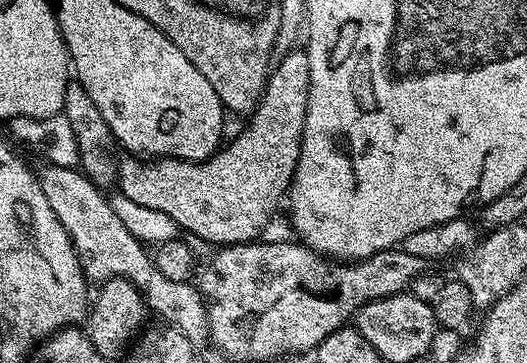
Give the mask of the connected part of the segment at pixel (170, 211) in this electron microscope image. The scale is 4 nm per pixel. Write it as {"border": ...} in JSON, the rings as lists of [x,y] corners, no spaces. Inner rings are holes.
{"border":[[[303,48],[292,49],[284,58],[277,60],[271,66],[268,82],[264,84],[264,93],[260,96],[260,101],[256,104],[255,109],[252,110],[250,116],[247,118],[248,126],[241,128],[235,136],[229,140],[215,155],[209,157],[207,161],[183,161],[177,157],[158,157],[155,159],[141,159],[136,155],[125,156],[125,161],[119,162],[116,171],[116,181],[120,185],[119,192],[126,199],[134,199],[134,203],[142,203],[142,207],[154,207],[154,211],[166,211],[166,215],[170,215],[170,219],[174,219],[174,223],[185,234],[192,234],[200,237],[202,240],[208,242],[212,247],[223,247],[225,245],[244,245],[248,241],[257,240],[261,236],[260,233],[272,221],[272,216],[276,213],[276,208],[281,208],[282,202],[285,200],[286,194],[291,186],[292,177],[296,174],[296,168],[300,162],[300,144],[302,143],[302,135],[306,127],[306,107],[310,99],[310,59],[307,52]]]}

